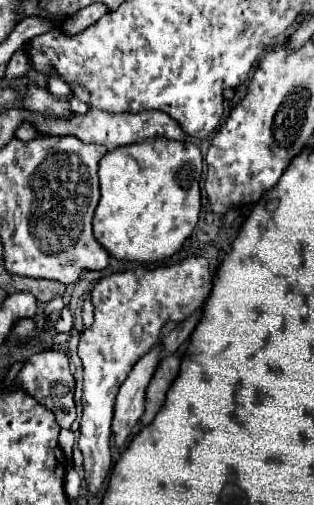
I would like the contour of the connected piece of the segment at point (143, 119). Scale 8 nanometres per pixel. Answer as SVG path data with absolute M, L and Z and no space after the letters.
M91 108L85 114L71 114L71 118L51 118L51 122L43 122L43 130L51 130L51 136L73 134L83 142L101 144L109 150L155 136L165 136L169 140L189 140L189 134L185 134L183 128L169 114L163 114L159 110L143 110L139 114L107 114L105 110Z

